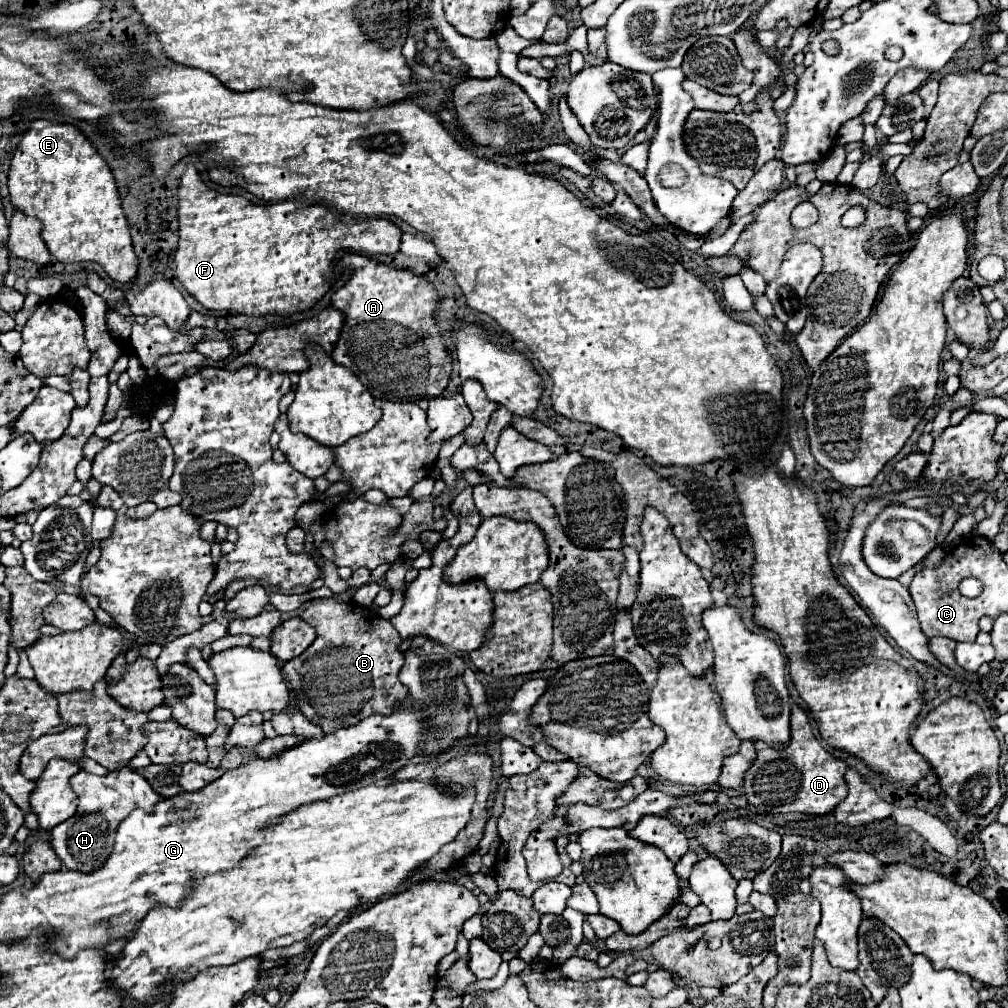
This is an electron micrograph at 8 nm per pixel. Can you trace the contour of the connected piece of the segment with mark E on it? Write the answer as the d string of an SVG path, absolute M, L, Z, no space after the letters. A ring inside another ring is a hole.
M35 120L21 138L9 170L11 204L41 220L41 238L59 262L97 262L117 282L133 282L139 260L133 252L117 184L105 160L71 124Z

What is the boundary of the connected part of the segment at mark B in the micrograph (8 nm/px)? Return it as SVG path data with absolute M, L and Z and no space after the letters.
M335 598L311 600L311 604L305 608L301 616L307 624L311 624L317 630L317 640L299 658L285 662L283 672L291 690L295 692L295 698L299 700L299 710L303 712L303 716L323 726L325 734L333 734L339 728L355 726L371 714L393 714L405 700L407 688L399 682L399 672L405 664L405 658L399 652L403 640L391 626L391 622L383 620L371 608L363 608L359 604Z

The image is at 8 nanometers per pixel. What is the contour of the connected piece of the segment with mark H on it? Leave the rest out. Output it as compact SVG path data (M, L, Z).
M131 768L115 770L105 778L79 772L71 778L71 788L79 796L79 808L73 818L51 830L51 846L55 854L61 858L67 870L77 872L95 872L105 864L109 854L113 852L113 840L117 826L129 816L135 808L145 808L153 812L155 804L161 800L159 794L149 786L149 782Z

